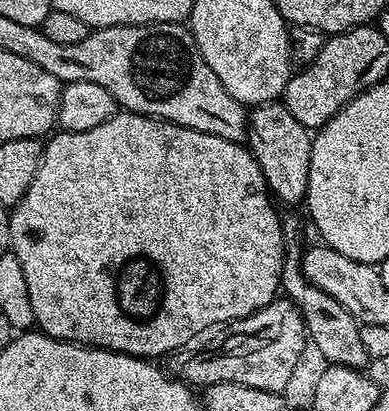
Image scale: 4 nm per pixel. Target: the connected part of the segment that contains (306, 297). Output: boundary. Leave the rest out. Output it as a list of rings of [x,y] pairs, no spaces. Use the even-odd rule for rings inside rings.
[[[290,209],[287,211],[290,212],[287,215],[285,212],[281,216],[284,254],[280,287],[285,298],[297,306],[299,313],[302,314],[302,320],[306,323],[306,334],[309,342],[327,359],[325,361],[327,364],[335,367],[369,368],[372,361],[368,357],[367,351],[364,350],[358,320],[352,317],[352,313],[348,313],[348,309],[344,309],[344,305],[340,305],[340,301],[332,301],[332,297],[328,297],[328,293],[324,293],[324,289],[316,289],[316,285],[312,285],[312,281],[308,281],[308,277],[304,277],[302,272],[302,253],[304,250],[302,219],[294,212],[297,210]]]

